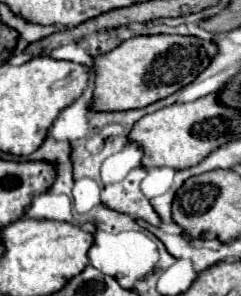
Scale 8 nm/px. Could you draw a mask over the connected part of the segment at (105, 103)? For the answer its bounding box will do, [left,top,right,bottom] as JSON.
[94,34,216,110]

